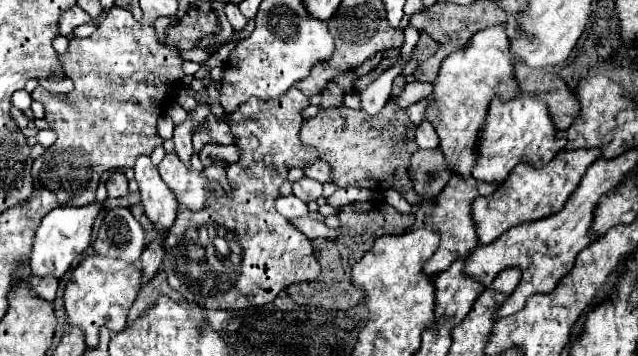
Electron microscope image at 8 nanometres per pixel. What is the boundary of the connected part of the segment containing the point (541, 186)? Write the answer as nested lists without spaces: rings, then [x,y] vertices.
[[[577,149],[577,151],[557,153],[557,157],[543,169],[531,169],[531,165],[517,165],[511,171],[509,179],[503,181],[489,197],[477,197],[471,203],[471,217],[477,229],[479,243],[481,245],[493,243],[507,229],[519,223],[537,221],[563,209],[571,193],[577,189],[581,177],[585,175],[587,167],[595,159],[599,159],[599,149]]]

